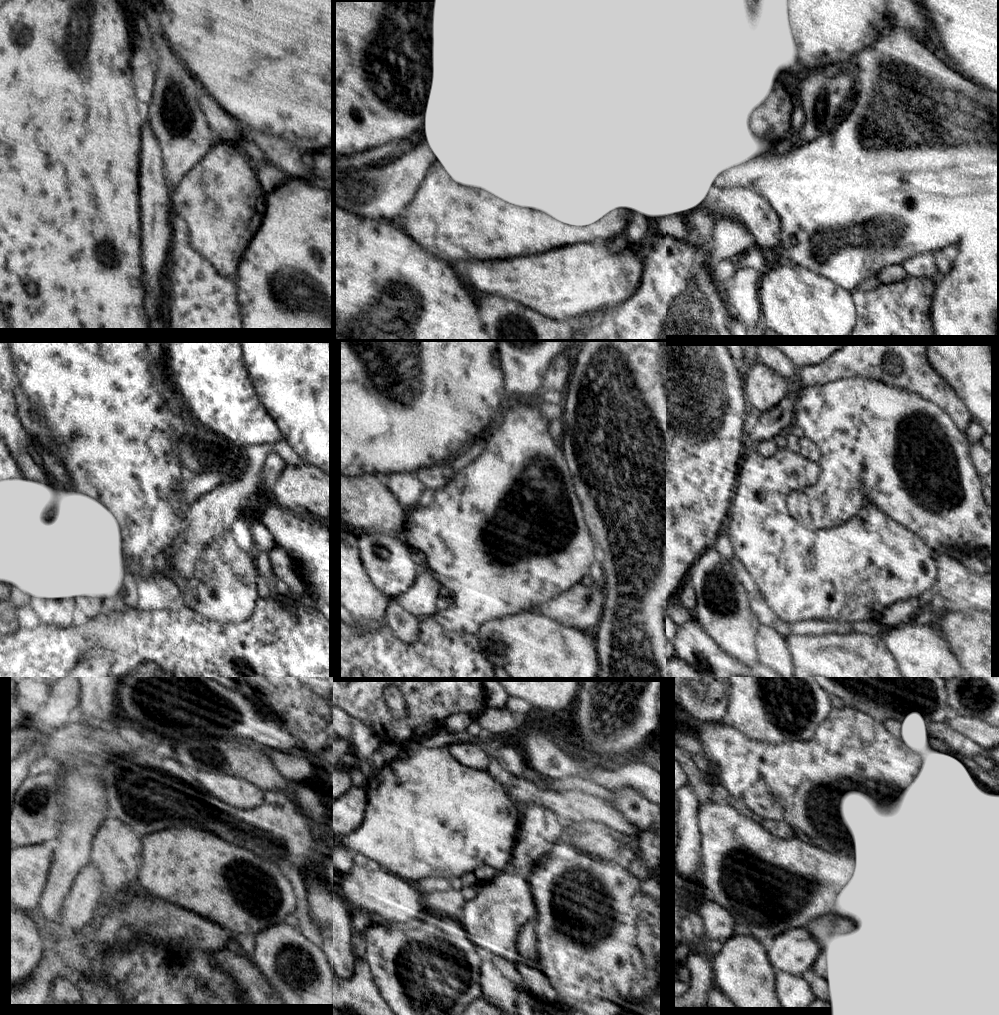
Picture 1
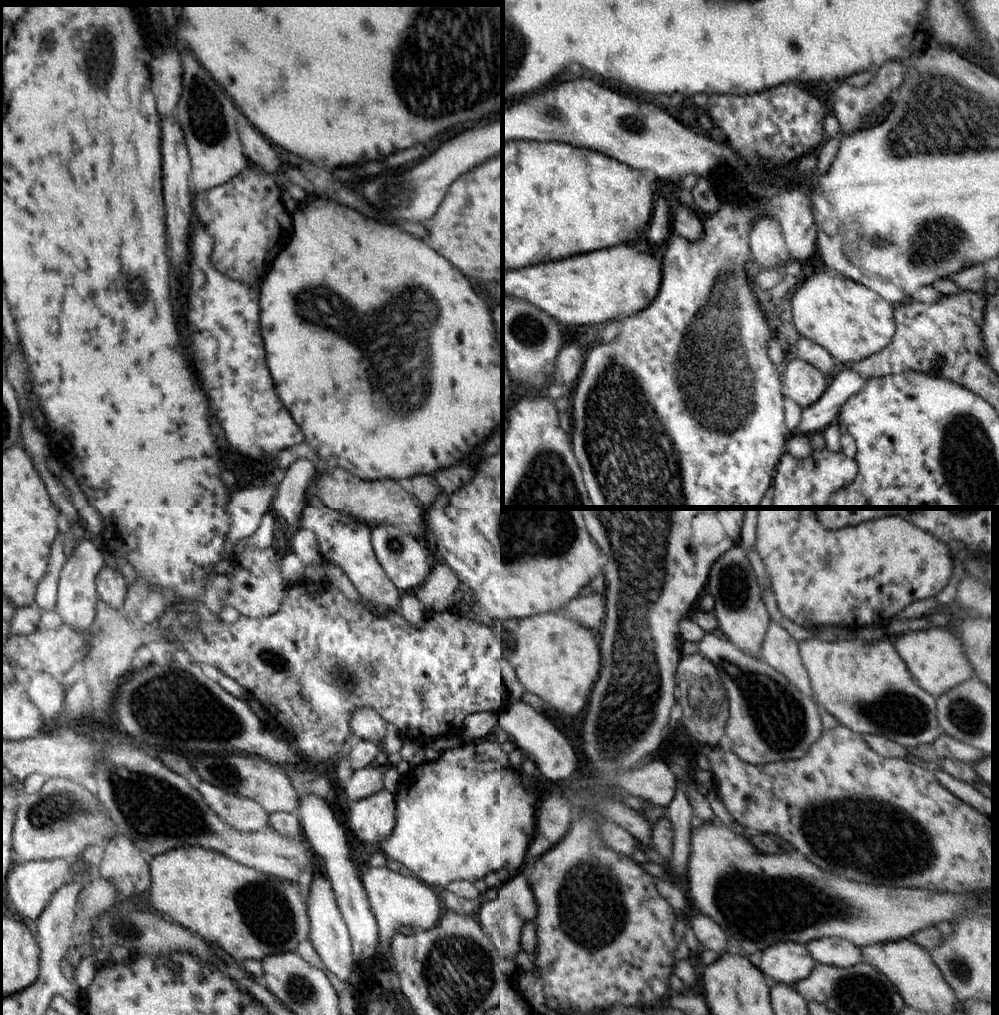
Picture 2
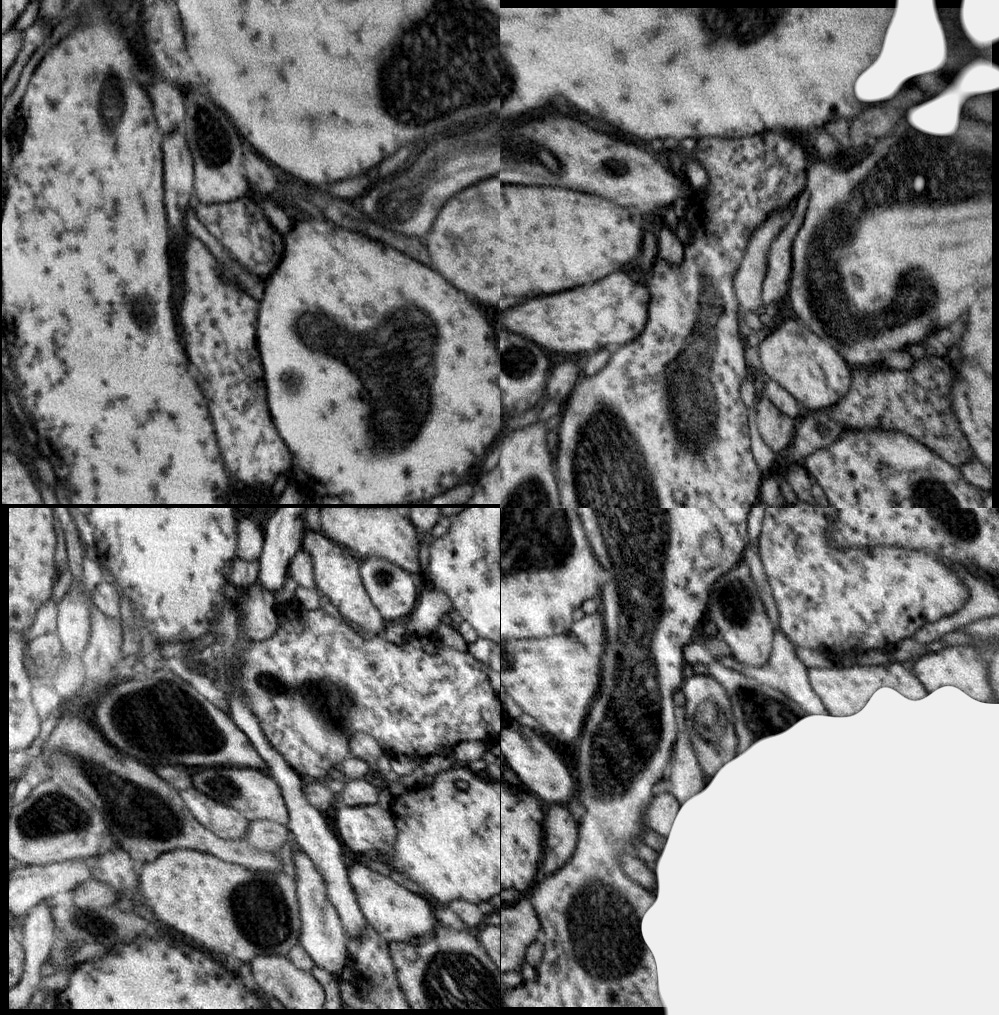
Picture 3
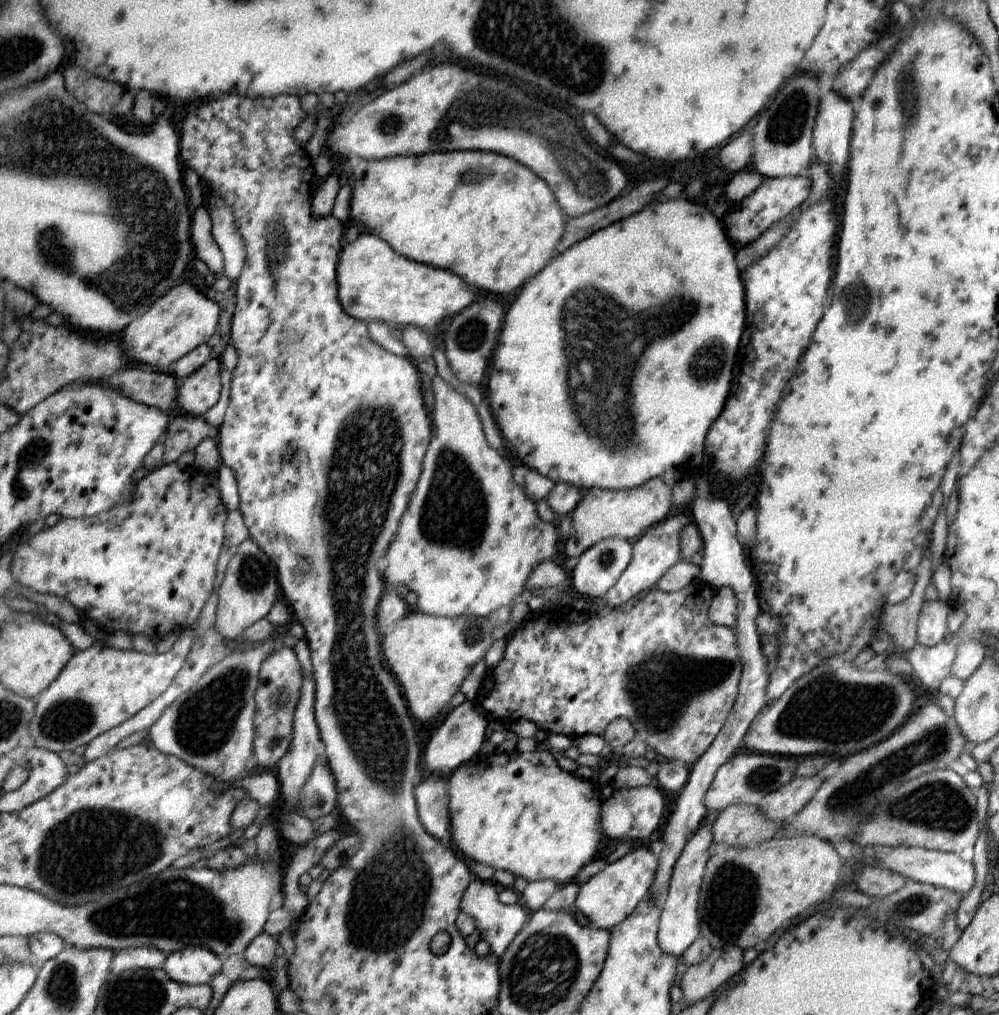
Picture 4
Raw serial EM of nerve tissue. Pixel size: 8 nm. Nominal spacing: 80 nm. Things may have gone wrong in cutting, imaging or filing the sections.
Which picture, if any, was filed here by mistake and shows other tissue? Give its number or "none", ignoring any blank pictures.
none

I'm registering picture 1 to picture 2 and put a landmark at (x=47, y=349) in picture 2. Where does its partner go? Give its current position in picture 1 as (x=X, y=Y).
(x=20, y=319)

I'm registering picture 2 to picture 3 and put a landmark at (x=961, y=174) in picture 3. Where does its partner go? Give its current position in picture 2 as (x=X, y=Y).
(x=989, y=129)

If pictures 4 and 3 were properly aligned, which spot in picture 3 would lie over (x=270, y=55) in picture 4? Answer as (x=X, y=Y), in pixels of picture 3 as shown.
(x=724, y=96)

